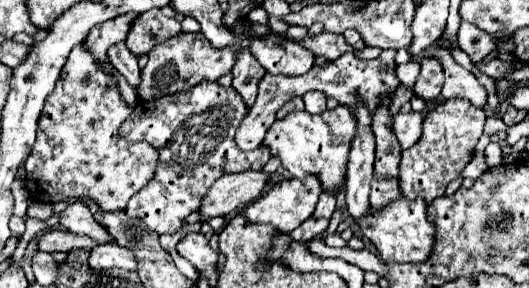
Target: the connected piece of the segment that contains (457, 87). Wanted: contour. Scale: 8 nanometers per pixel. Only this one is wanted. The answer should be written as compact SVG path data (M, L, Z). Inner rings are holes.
M430 46L422 52L422 58L428 58L428 56L440 56L440 62L442 62L442 68L444 68L444 74L446 74L446 82L444 82L444 88L442 88L442 96L446 100L466 98L466 100L470 100L472 106L478 106L478 108L486 106L486 100L488 100L486 88L482 88L478 78L470 70L462 68L452 58L450 52L436 50L434 46Z

